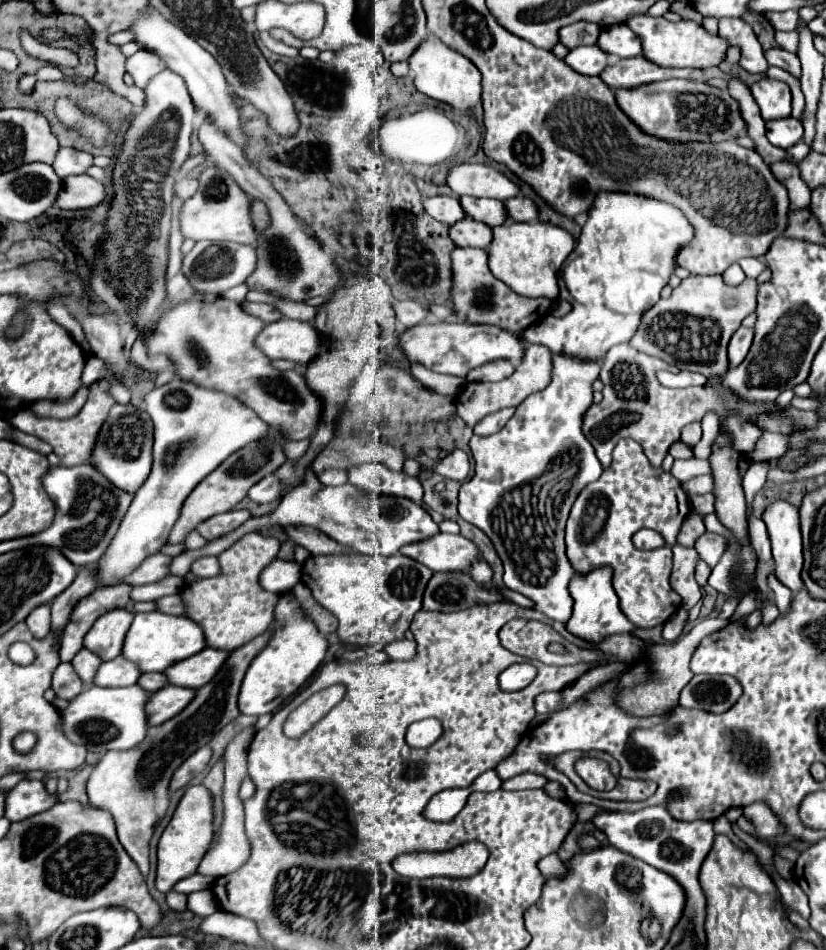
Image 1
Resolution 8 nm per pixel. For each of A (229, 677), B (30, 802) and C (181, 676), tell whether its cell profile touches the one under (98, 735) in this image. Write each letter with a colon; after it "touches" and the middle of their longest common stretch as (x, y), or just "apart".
A: touches (128, 748)
B: apart
C: apart

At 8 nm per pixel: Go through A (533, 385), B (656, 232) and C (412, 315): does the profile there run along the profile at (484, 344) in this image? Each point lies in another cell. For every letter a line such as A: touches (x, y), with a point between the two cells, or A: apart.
A: touches (521, 354)
B: touches (521, 339)
C: touches (418, 323)

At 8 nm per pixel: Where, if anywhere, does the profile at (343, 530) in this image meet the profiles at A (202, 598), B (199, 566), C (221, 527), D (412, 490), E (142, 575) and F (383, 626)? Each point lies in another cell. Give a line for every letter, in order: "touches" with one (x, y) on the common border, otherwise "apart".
A: touches (238, 539)
B: touches (200, 557)
C: touches (229, 532)
D: touches (382, 495)
E: touches (169, 565)
F: touches (374, 554)

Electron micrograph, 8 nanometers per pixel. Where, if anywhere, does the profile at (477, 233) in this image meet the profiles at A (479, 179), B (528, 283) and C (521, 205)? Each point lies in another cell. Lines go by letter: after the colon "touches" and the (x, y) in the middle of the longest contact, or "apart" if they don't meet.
A: apart
B: touches (492, 238)
C: apart

